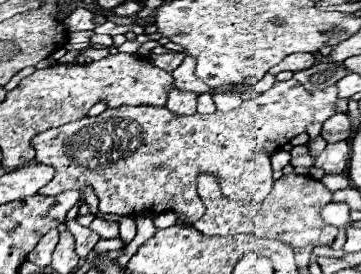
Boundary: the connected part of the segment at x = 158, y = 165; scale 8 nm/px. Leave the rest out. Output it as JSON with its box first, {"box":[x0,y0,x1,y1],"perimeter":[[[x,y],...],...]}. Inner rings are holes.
{"box":[32,78,338,222],"perimeter":[[[294,78],[288,82],[276,82],[268,92],[254,96],[252,100],[242,102],[242,106],[230,112],[214,112],[210,116],[194,114],[194,116],[176,116],[168,108],[158,106],[120,106],[102,112],[100,116],[86,116],[82,120],[70,122],[60,128],[44,130],[34,136],[32,146],[36,150],[36,162],[52,164],[56,168],[54,178],[40,190],[40,194],[58,194],[72,188],[92,186],[100,204],[100,212],[114,212],[122,216],[154,216],[160,212],[176,210],[188,222],[196,222],[205,214],[206,208],[198,196],[198,176],[202,172],[216,176],[220,190],[228,198],[234,200],[254,200],[262,202],[270,192],[272,166],[270,154],[284,144],[288,144],[294,136],[306,132],[306,128],[314,122],[324,122],[336,112],[338,88],[330,86],[318,92],[304,90]]]}

